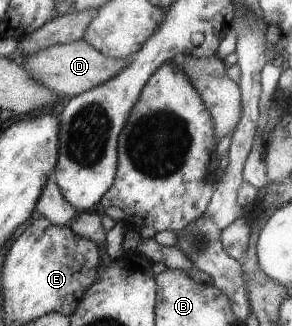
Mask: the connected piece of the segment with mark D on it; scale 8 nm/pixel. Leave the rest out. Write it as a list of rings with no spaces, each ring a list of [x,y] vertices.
[[[82,39],[69,44],[51,45],[29,56],[23,58],[20,56],[18,60],[28,68],[28,71],[31,71],[35,80],[43,83],[49,87],[49,90],[55,91],[66,100],[114,78],[133,60],[133,57],[116,59],[105,56],[103,52]]]

